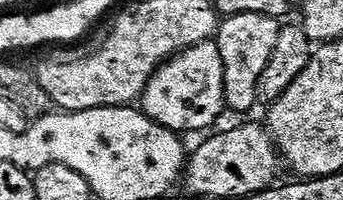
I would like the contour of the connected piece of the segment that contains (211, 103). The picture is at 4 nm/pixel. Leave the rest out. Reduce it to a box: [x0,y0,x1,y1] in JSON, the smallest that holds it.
[143,41,226,133]

